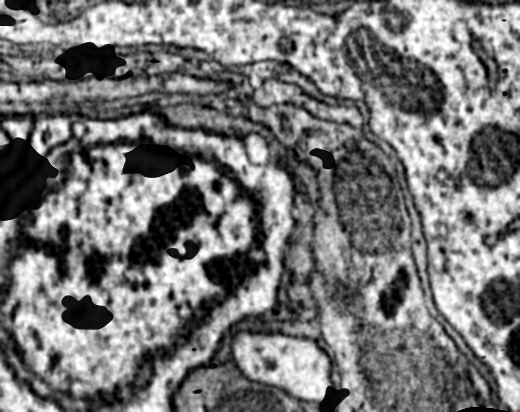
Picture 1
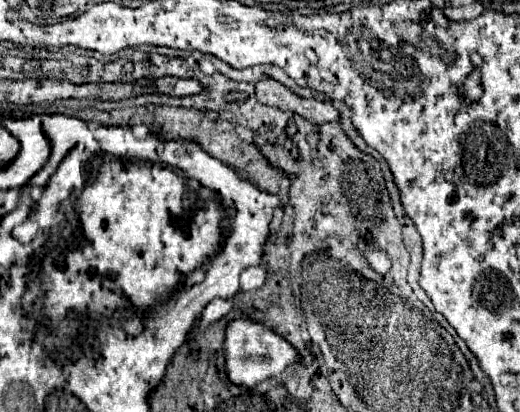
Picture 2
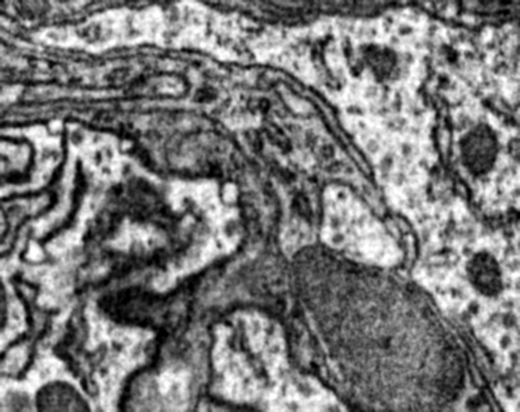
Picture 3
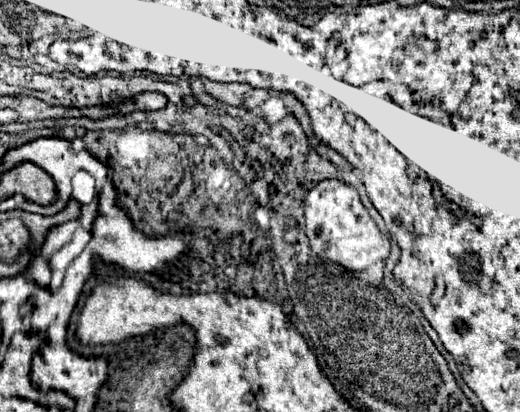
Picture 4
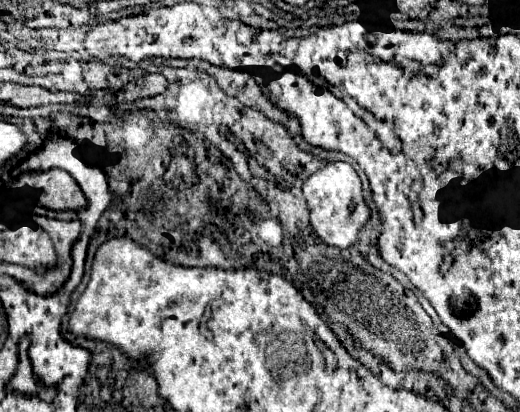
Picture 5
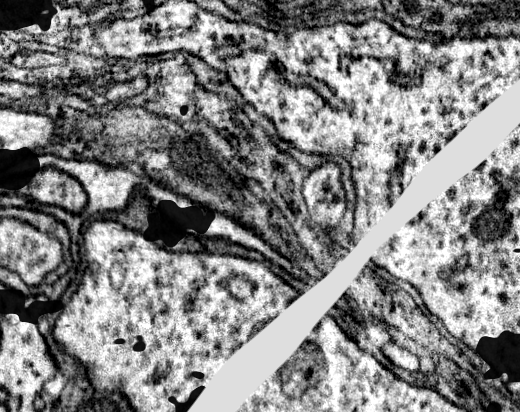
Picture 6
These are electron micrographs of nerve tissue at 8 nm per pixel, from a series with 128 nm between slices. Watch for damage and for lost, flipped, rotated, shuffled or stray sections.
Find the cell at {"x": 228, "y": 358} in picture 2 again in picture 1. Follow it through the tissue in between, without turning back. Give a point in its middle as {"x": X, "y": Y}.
{"x": 300, "y": 367}

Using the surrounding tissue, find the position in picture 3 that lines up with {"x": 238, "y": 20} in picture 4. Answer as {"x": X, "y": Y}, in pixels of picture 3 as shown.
{"x": 231, "y": 37}

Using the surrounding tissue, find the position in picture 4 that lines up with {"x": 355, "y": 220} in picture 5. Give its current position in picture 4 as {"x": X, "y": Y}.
{"x": 351, "y": 229}

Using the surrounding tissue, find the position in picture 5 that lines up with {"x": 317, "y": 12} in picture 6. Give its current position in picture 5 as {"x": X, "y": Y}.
{"x": 329, "y": 22}

